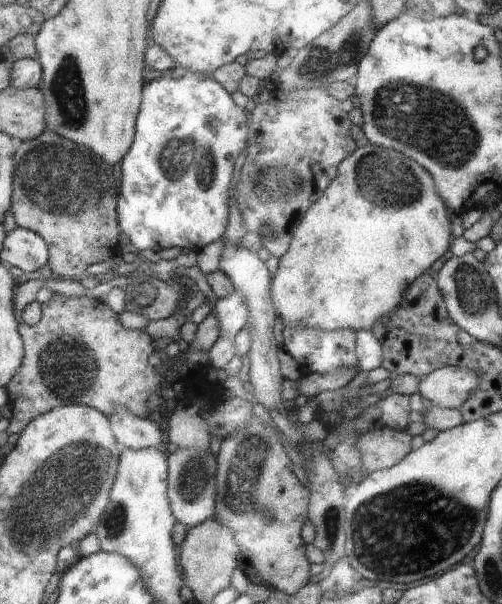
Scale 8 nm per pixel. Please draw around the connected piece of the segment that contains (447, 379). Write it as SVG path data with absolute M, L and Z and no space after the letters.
M447 366L434 370L419 381L422 398L447 409L458 409L479 389L479 374L469 368Z

